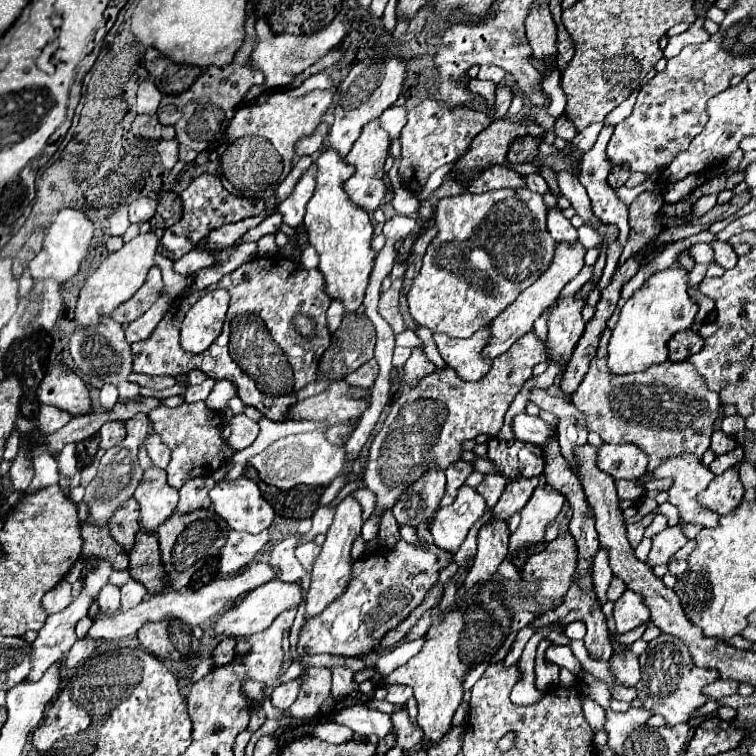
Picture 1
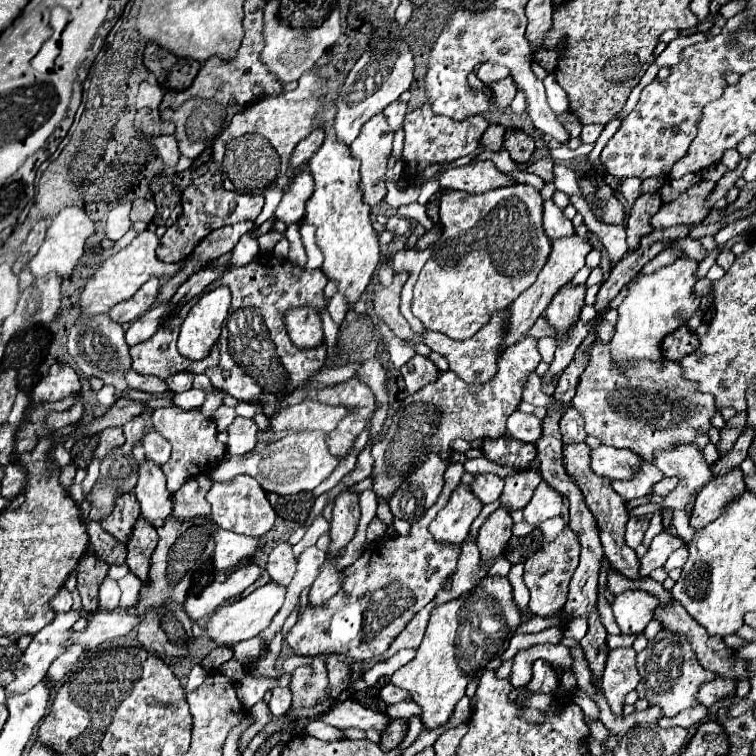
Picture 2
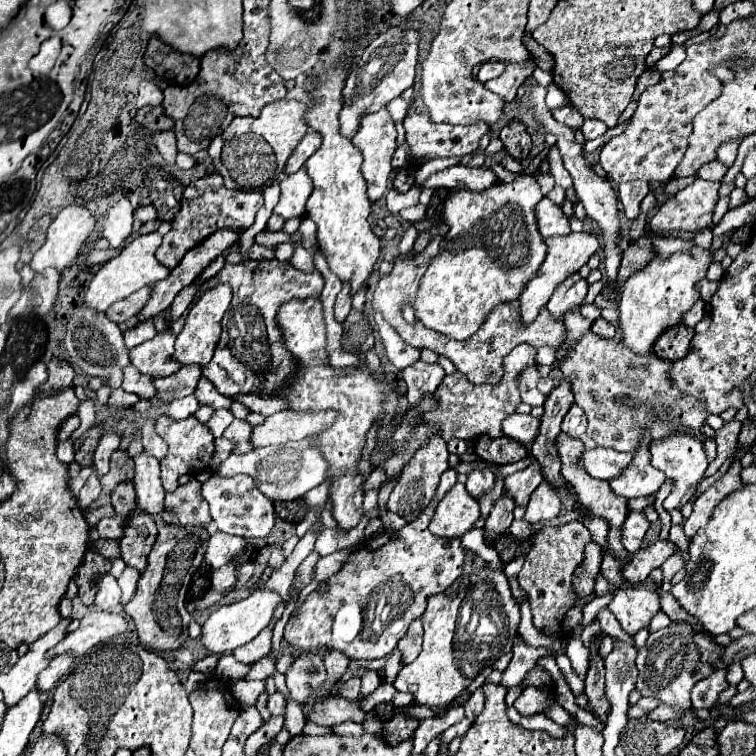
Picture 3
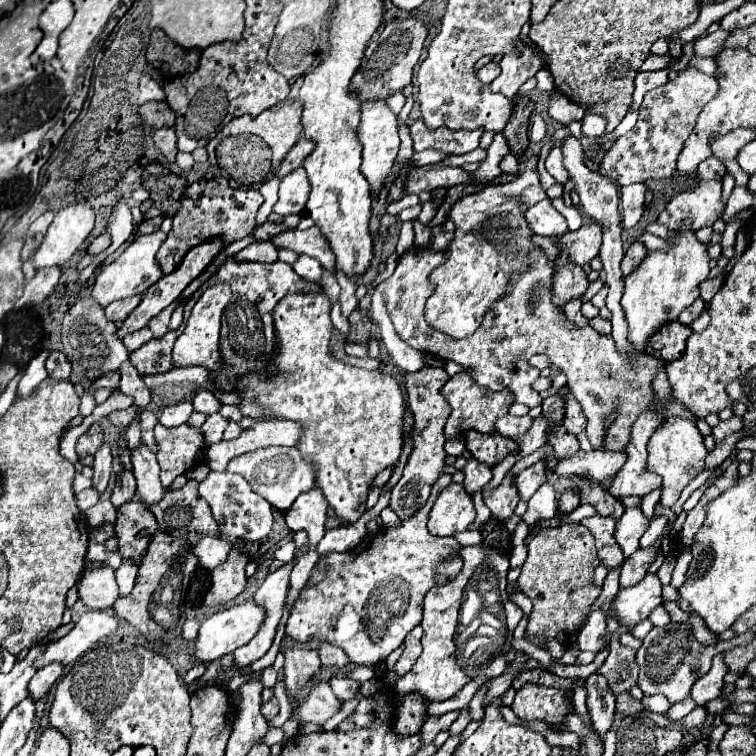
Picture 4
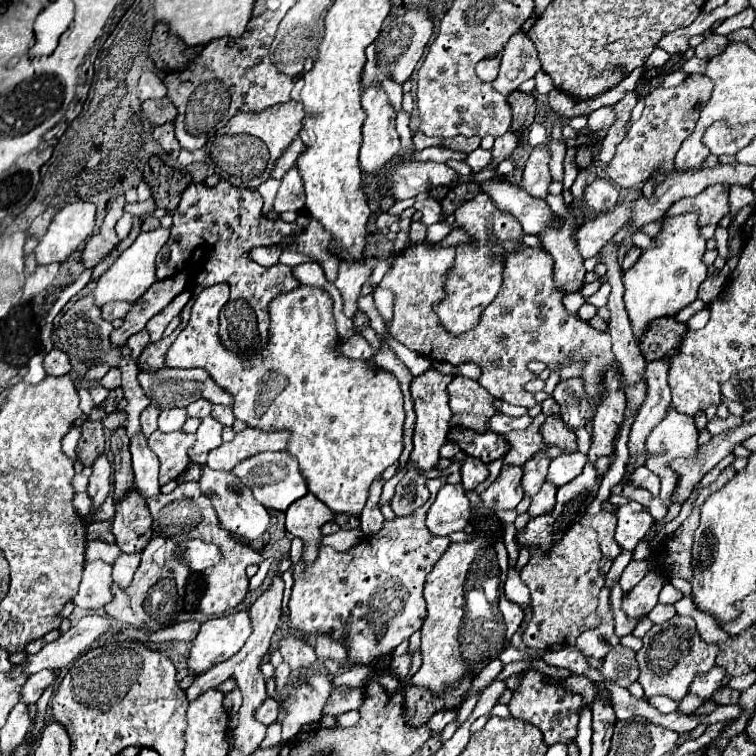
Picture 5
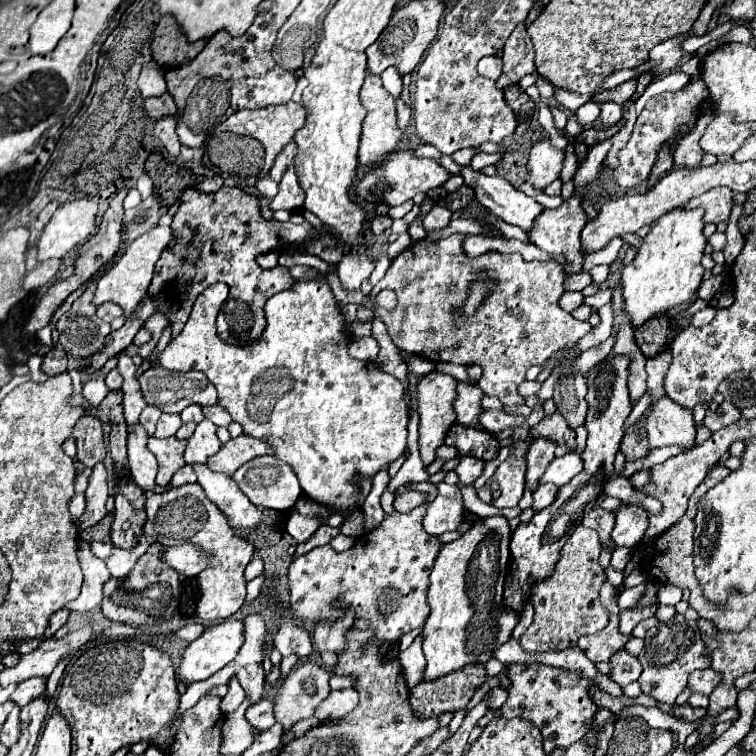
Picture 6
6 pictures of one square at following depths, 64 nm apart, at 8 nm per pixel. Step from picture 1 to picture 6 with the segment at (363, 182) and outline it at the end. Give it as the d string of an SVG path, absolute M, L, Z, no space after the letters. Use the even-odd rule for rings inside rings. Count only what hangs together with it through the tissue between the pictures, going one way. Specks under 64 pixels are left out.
M368 74L364 80L364 86L360 90L360 102L368 110L368 114L362 124L358 162L362 166L374 166L374 164L382 162L388 154L392 154L402 138L402 132L396 126L396 104L394 104L394 98L384 90L380 76L372 76L372 74Z

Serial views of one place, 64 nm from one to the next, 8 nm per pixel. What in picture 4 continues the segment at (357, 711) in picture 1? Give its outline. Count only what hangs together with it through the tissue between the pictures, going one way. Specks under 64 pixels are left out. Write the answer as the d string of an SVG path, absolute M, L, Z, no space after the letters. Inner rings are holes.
M318 682L314 684L314 688L310 690L310 694L298 702L298 710L296 716L290 718L282 730L286 732L286 736L294 736L298 732L298 724L306 724L306 722L314 722L314 724L324 724L328 722L336 712L340 712L342 702L334 696L332 688L328 682Z

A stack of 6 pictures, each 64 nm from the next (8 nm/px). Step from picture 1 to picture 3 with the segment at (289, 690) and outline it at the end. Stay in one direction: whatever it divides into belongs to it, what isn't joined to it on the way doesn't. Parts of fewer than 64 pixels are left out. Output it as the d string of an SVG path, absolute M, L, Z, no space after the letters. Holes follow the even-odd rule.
M274 692L270 698L268 698L268 710L270 710L270 714L272 716L280 716L280 714L284 714L284 710L286 710L286 698L284 698L284 694L282 692Z

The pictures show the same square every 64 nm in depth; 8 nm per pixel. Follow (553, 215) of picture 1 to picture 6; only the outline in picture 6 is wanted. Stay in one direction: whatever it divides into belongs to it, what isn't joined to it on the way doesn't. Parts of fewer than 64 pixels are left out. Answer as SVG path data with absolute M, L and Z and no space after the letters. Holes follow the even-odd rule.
M470 166L462 170L462 176L466 180L466 186L474 188L478 202L508 224L520 226L528 232L532 230L538 214L542 214L544 206L540 202L520 192L500 176L484 176L482 172L474 172Z

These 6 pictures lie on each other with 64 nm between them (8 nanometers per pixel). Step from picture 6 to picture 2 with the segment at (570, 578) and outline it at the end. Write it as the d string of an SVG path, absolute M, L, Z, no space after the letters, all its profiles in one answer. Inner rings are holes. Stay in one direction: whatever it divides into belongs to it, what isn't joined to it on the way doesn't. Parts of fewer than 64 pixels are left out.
M566 526L556 536L556 540L544 542L542 548L524 562L524 566L526 566L524 568L524 584L530 590L530 612L534 612L536 616L554 616L562 610L562 606L566 604L570 578L578 566L578 554L580 554L578 538Z

